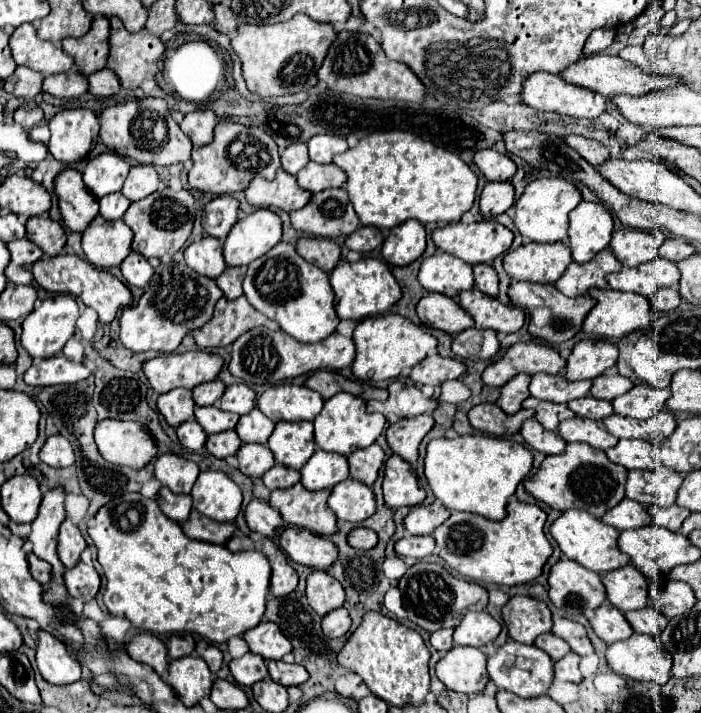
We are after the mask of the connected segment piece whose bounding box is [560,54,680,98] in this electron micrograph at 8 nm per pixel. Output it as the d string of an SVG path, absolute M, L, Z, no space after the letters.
M594 54L594 56L588 56L588 58L580 58L580 60L576 60L574 64L570 64L568 68L564 68L560 76L562 76L566 82L574 84L574 86L582 86L582 88L588 88L588 90L592 90L592 92L600 92L600 94L604 94L606 98L612 98L612 96L616 96L616 94L642 96L642 94L652 92L652 90L662 90L662 88L680 84L680 80L674 80L674 78L670 78L670 76L658 76L658 74L642 72L642 70L636 68L634 64L622 60L620 56L606 56L606 54Z

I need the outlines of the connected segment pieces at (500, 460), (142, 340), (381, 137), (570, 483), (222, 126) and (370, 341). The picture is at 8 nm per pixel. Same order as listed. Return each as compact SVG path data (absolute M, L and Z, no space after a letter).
M486 434L458 436L454 440L436 438L426 448L426 478L432 494L448 508L458 512L480 514L488 520L506 516L506 502L516 486L532 468L532 454L518 442Z
M162 264L160 268L156 268L150 280L150 288L142 294L138 304L122 310L120 342L132 352L174 352L190 330L202 328L212 318L214 304L222 296L222 290L216 286L212 278L196 274L186 264Z
M406 130L372 132L364 136L354 148L334 156L334 164L338 164L348 174L346 192L364 226L394 228L410 218L416 218L422 224L458 222L460 216L472 208L476 198L476 174L460 156L444 148L438 148L432 142L422 140L420 136L414 136Z
M582 442L566 444L564 454L546 456L540 470L524 480L526 492L530 492L536 500L546 502L554 510L564 512L570 508L580 508L596 518L602 518L610 508L624 500L624 484L626 468L610 462L602 450L594 450Z
M218 122L214 130L214 140L206 146L192 150L192 168L188 172L190 188L210 194L232 194L238 190L246 190L250 180L262 176L266 180L274 180L280 168L278 146L272 136L256 126L244 126L234 122Z
M382 314L362 320L356 326L352 340L356 344L356 360L352 364L352 374L358 380L370 382L396 378L404 368L416 366L436 348L436 338L432 334L424 332L420 326L398 314Z

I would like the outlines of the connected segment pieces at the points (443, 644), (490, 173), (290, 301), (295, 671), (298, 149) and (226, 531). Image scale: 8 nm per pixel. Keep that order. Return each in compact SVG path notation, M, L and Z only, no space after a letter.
M436 630L432 636L430 636L430 644L438 650L438 652L448 652L454 642L452 642L452 630Z
M480 150L474 154L474 164L486 176L486 180L510 180L516 172L516 164L496 150Z
M280 242L248 266L244 296L258 312L278 322L286 334L302 344L314 344L328 338L340 322L334 310L334 292L328 284L328 274L306 262L292 244Z
M270 660L268 662L268 672L270 678L282 686L300 686L308 680L308 672L306 668L302 668L300 664L286 664L282 660Z
M294 142L282 150L282 168L292 176L296 176L308 162L308 148L302 142Z
M192 510L188 520L182 522L180 528L188 538L204 540L204 542L212 542L212 544L226 544L228 538L234 534L236 524L216 522L216 520L210 520L208 516L202 516L198 510Z

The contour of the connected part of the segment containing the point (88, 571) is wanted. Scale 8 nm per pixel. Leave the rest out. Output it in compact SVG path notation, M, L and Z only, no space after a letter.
M78 562L74 568L64 572L64 584L72 598L80 598L82 602L88 602L96 596L100 588L100 576L92 564Z

